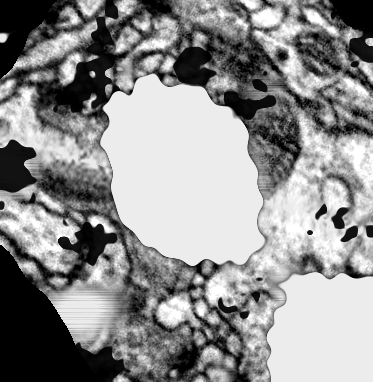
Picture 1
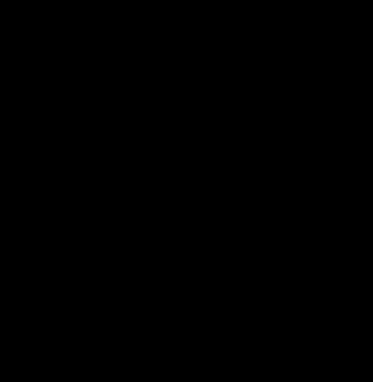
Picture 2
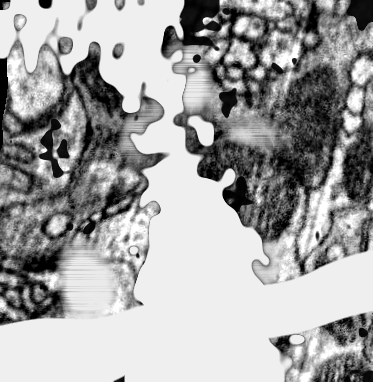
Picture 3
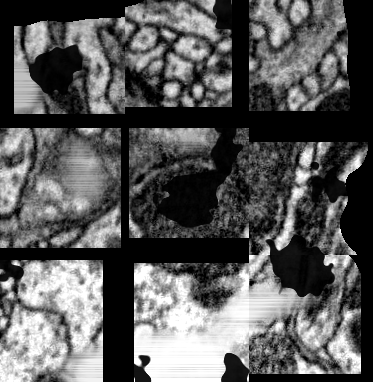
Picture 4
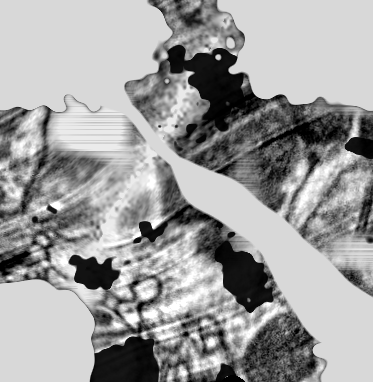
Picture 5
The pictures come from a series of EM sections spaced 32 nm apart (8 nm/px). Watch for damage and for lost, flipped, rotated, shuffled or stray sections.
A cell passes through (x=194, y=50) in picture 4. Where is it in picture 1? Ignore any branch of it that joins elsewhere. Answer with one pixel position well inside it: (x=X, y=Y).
(x=128, y=37)

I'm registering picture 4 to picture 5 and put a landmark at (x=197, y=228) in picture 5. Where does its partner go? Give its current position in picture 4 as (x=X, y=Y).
(x=184, y=279)

